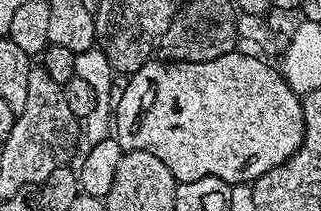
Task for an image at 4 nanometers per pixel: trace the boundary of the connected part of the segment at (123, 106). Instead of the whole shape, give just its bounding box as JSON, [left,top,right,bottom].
[112,52,304,184]

